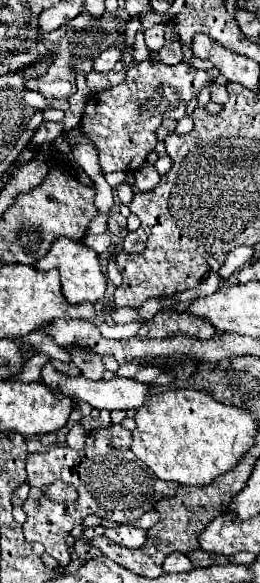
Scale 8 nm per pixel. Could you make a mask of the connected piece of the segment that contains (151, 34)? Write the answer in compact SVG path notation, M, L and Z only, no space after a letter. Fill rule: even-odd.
M153 25L151 29L145 31L145 43L150 51L158 51L165 45L166 39L163 37L163 27Z

